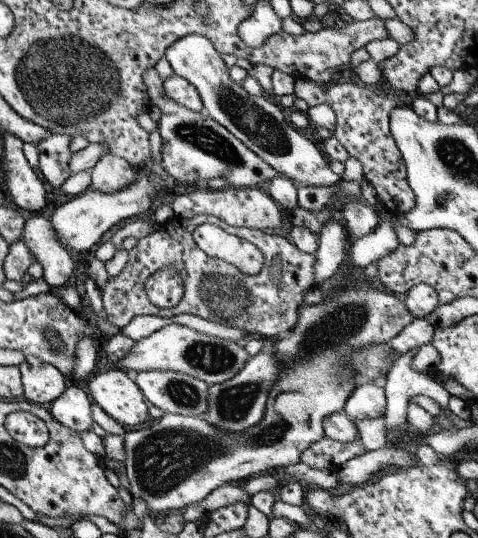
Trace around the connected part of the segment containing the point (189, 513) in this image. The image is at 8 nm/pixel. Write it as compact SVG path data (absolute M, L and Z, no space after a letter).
M224 483L210 491L201 501L181 510L180 513L185 522L202 520L204 516L217 508L234 505L235 503L249 505L249 500L250 497L244 491L241 483Z

